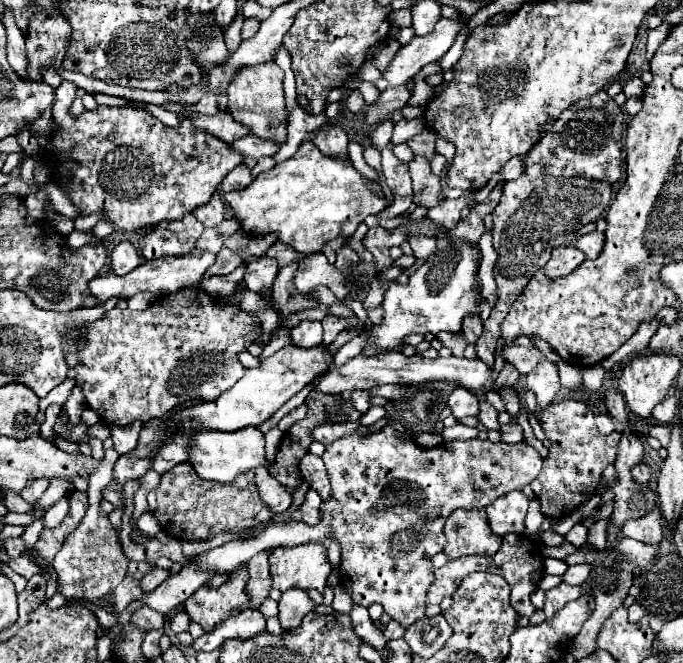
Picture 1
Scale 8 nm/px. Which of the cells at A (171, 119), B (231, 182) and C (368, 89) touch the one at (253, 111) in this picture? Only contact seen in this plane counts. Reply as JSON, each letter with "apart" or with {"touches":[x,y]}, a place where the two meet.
{"A":"apart","B":"apart","C":"apart"}

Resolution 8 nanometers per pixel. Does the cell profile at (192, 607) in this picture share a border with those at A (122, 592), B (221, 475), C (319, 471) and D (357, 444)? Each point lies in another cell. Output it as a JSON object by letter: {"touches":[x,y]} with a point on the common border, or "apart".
{"A":"apart","B":"apart","C":"apart","D":{"touches":[191,594]}}

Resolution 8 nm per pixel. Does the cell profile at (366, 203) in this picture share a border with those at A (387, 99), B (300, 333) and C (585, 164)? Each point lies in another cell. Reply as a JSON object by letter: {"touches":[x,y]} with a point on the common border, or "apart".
{"A":"apart","B":"apart","C":"apart"}

